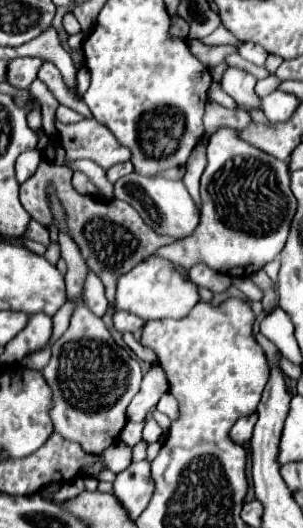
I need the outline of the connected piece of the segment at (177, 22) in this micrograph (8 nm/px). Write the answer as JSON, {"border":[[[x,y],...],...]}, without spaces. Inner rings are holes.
{"border":[[[171,17],[171,35],[175,37],[187,37],[189,27],[181,17]]]}

